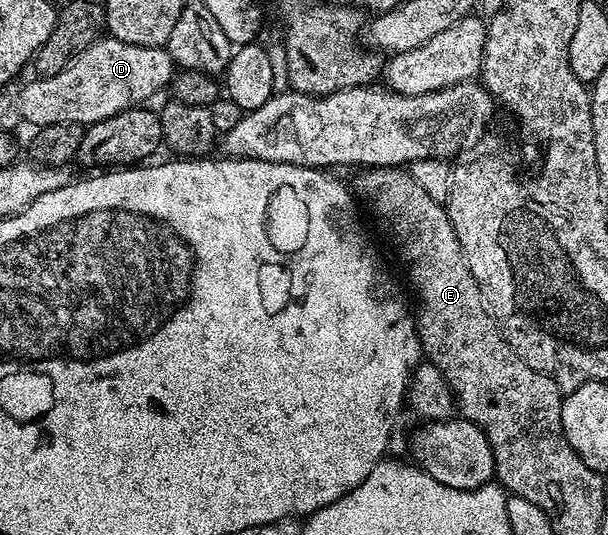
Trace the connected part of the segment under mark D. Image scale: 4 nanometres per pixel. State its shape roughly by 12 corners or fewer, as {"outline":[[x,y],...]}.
{"outline":[[99,37],[19,95],[40,129],[88,125],[168,88],[165,47]]}

